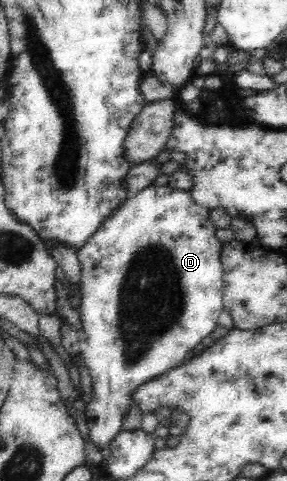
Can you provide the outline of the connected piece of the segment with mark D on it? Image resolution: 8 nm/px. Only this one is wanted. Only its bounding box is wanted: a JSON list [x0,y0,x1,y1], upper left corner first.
[77,186,223,448]

